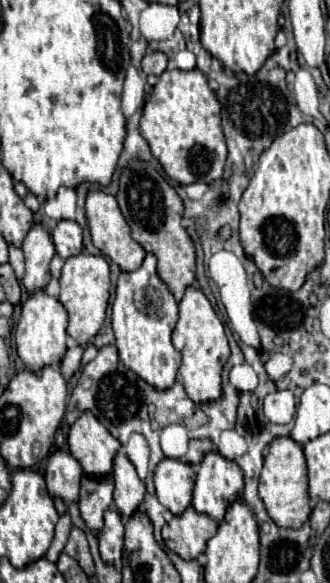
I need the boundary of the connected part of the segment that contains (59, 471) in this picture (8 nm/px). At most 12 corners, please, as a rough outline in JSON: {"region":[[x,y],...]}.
{"region":[[56,449],[46,461],[50,497],[78,501],[82,467]]}

